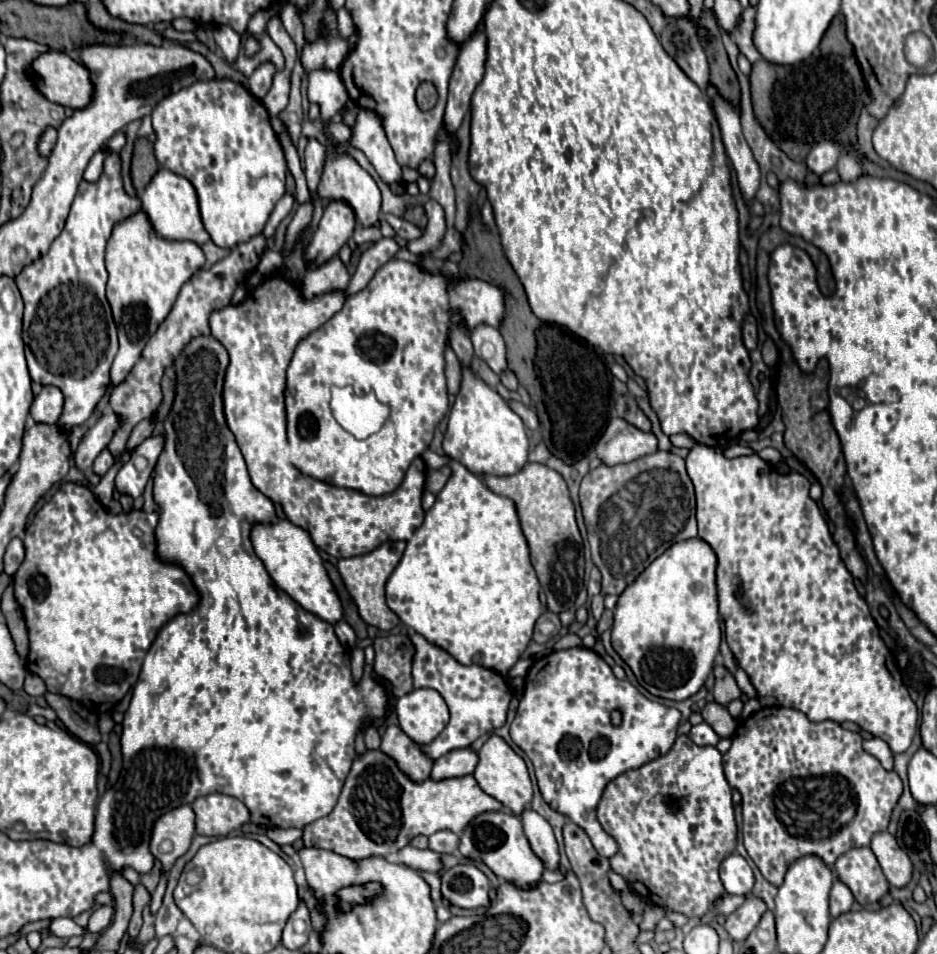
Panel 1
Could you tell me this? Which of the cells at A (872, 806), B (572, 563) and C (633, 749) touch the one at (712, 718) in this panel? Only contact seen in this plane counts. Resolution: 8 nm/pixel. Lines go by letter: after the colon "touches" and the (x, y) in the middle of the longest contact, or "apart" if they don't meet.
A: touches (734, 730)
B: apart
C: apart

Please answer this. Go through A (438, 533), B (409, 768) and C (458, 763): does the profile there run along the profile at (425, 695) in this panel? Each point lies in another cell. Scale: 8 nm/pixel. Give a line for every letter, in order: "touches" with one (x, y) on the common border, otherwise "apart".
A: apart
B: touches (407, 735)
C: apart

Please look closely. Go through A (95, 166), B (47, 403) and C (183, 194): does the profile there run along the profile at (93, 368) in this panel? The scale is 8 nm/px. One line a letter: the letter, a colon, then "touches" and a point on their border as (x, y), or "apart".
A: touches (100, 174)
B: touches (62, 395)
C: touches (140, 201)

